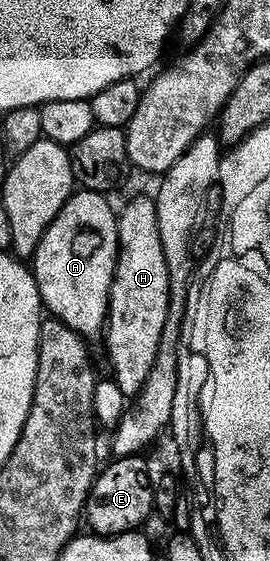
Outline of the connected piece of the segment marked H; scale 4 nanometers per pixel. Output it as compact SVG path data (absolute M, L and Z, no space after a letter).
M149 195L138 196L123 206L117 213L117 259L114 262L114 277L110 282L110 307L108 319L104 325L106 336L106 356L110 359L112 379L120 386L123 396L137 397L139 390L148 378L148 370L152 370L152 362L156 358L156 350L160 346L160 334L164 330L164 322L168 318L170 305L170 275L168 262L164 258L164 250L158 237L158 223L153 199Z

